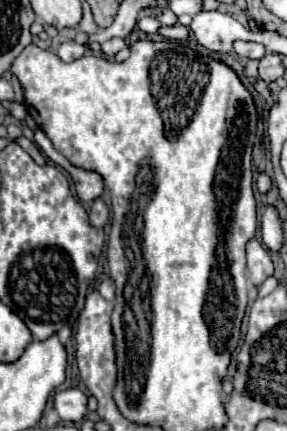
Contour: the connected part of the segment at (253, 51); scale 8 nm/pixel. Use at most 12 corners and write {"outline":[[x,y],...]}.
{"outline":[[236,41],[234,51],[244,59],[262,59],[264,45]]}

